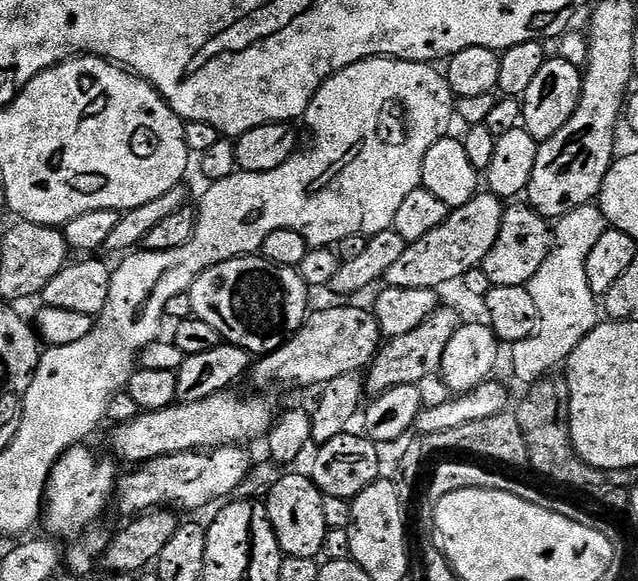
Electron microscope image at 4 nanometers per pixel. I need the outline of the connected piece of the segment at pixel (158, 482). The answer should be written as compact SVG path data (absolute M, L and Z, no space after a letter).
M221 445L218 449L205 449L194 453L175 453L165 457L155 457L152 461L146 461L135 466L133 473L128 473L118 481L118 505L128 515L139 515L149 511L155 511L161 507L171 507L173 510L196 509L202 511L211 500L219 497L231 498L235 488L247 478L254 464L254 457L247 453L247 448L238 445Z

